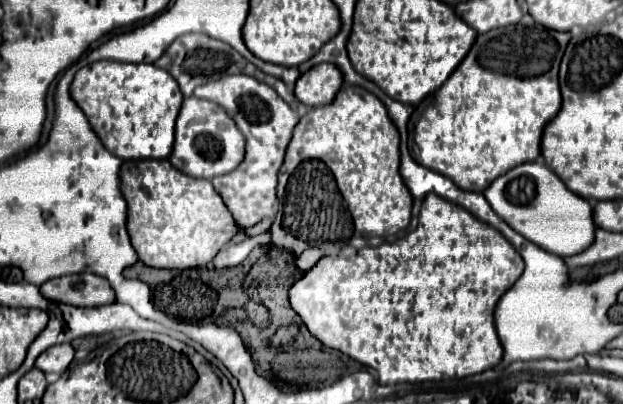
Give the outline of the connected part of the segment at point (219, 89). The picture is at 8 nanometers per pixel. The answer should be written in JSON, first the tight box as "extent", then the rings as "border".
{"extent":[194,75,300,227],"border":[[[250,75],[222,77],[214,83],[196,87],[194,95],[218,103],[246,137],[246,157],[240,167],[228,175],[212,179],[214,189],[224,199],[228,211],[242,227],[252,227],[264,217],[272,217],[272,207],[276,203],[276,177],[284,161],[286,145],[290,143],[292,131],[300,119],[298,113],[286,101],[282,101],[274,89]]]}

